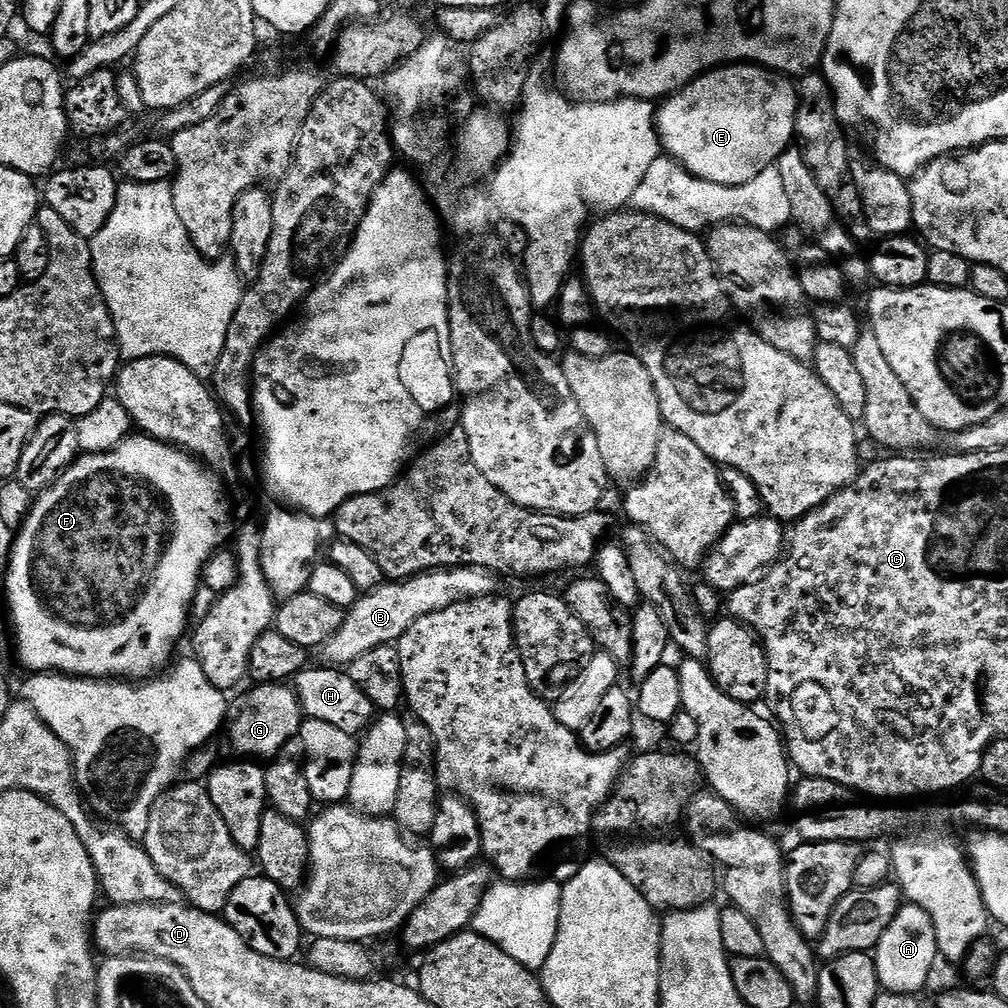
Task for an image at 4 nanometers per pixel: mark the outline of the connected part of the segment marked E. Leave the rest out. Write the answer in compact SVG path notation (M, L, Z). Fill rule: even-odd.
M721 66L705 72L703 76L696 77L692 83L678 92L673 92L659 105L655 121L661 149L676 163L682 165L691 176L697 176L706 182L714 182L722 186L742 186L758 178L758 174L762 174L777 163L776 159L787 150L788 144L790 148L796 135L796 90L791 83L787 84L784 80L787 79L783 75L773 74L769 69L759 66Z

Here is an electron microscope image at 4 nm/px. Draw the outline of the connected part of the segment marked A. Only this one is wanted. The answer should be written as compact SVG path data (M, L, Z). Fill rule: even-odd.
M905 903L894 922L886 926L886 934L882 934L882 938L876 943L874 959L884 992L919 993L919 988L927 982L932 967L938 961L936 935L930 917L917 904Z

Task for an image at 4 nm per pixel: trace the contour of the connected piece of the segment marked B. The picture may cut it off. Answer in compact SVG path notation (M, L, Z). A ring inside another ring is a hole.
M442 568L423 572L409 580L385 582L373 592L365 592L353 608L347 609L342 626L319 649L323 663L328 666L347 666L354 658L362 658L370 650L383 644L396 644L418 618L454 606L463 600L476 600L479 596L493 595L497 590L497 577L484 568Z

